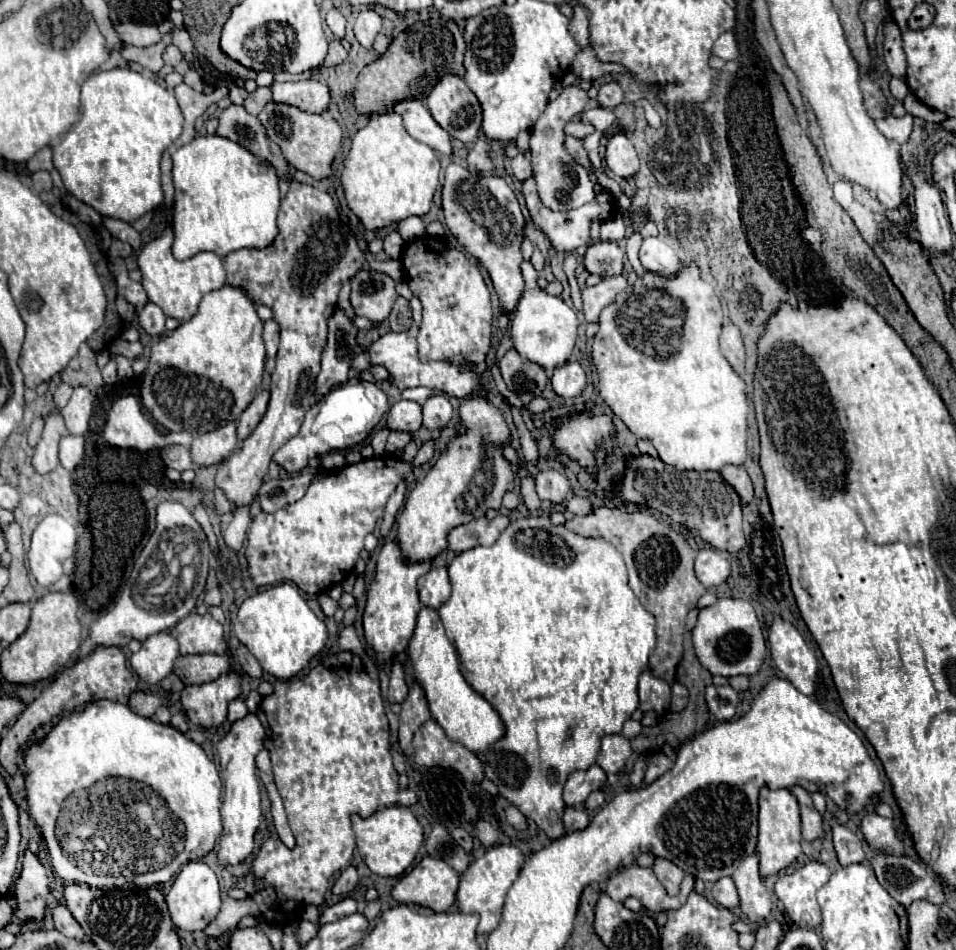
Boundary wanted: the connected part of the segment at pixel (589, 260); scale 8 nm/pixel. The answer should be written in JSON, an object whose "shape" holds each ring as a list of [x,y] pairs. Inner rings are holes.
{"shape":[[[595,241],[583,255],[583,265],[591,275],[617,275],[623,271],[623,249],[615,241]]]}

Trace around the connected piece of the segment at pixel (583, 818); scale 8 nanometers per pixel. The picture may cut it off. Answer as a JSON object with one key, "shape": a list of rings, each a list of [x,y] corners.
{"shape":[[[565,807],[565,815],[563,815],[563,823],[565,823],[565,829],[571,833],[571,831],[581,831],[589,825],[589,815],[585,811],[577,811],[573,807]]]}

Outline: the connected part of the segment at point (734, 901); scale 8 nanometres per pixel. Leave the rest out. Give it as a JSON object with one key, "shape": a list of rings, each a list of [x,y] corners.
{"shape":[[[721,877],[715,885],[713,885],[713,897],[719,905],[727,907],[727,909],[737,909],[739,907],[739,895],[735,889],[735,883],[731,877]]]}

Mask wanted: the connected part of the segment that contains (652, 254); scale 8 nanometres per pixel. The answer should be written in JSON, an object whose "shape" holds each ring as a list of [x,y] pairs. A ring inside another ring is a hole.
{"shape":[[[659,237],[643,239],[643,245],[639,249],[639,259],[647,271],[661,275],[675,275],[677,269],[683,265],[677,253],[673,253],[673,249],[667,243],[663,243]]]}

